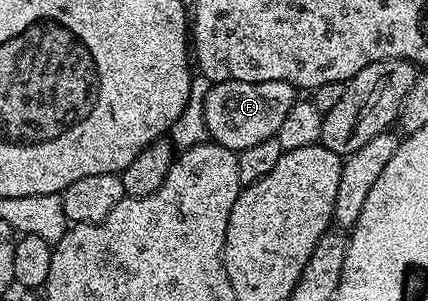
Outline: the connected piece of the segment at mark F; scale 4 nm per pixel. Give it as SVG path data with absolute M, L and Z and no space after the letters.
M214 82L203 104L205 133L218 146L234 152L246 150L277 135L294 101L295 88L286 82Z

